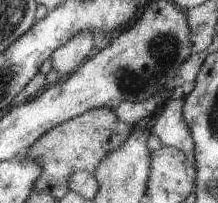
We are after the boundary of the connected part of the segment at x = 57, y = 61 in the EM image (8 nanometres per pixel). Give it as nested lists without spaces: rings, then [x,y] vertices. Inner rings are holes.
[[[81,31],[69,43],[63,45],[52,57],[52,67],[57,69],[62,75],[73,74],[81,63],[89,60],[91,53],[95,50],[95,41],[93,41],[91,31]]]

